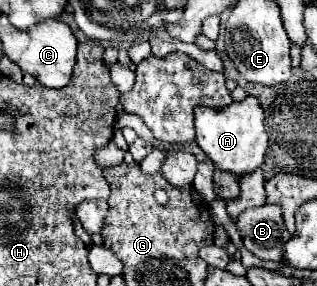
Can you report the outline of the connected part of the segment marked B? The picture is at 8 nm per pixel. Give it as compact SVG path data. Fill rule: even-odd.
M276 205L246 209L236 221L242 243L262 261L282 261L282 247L290 237Z

